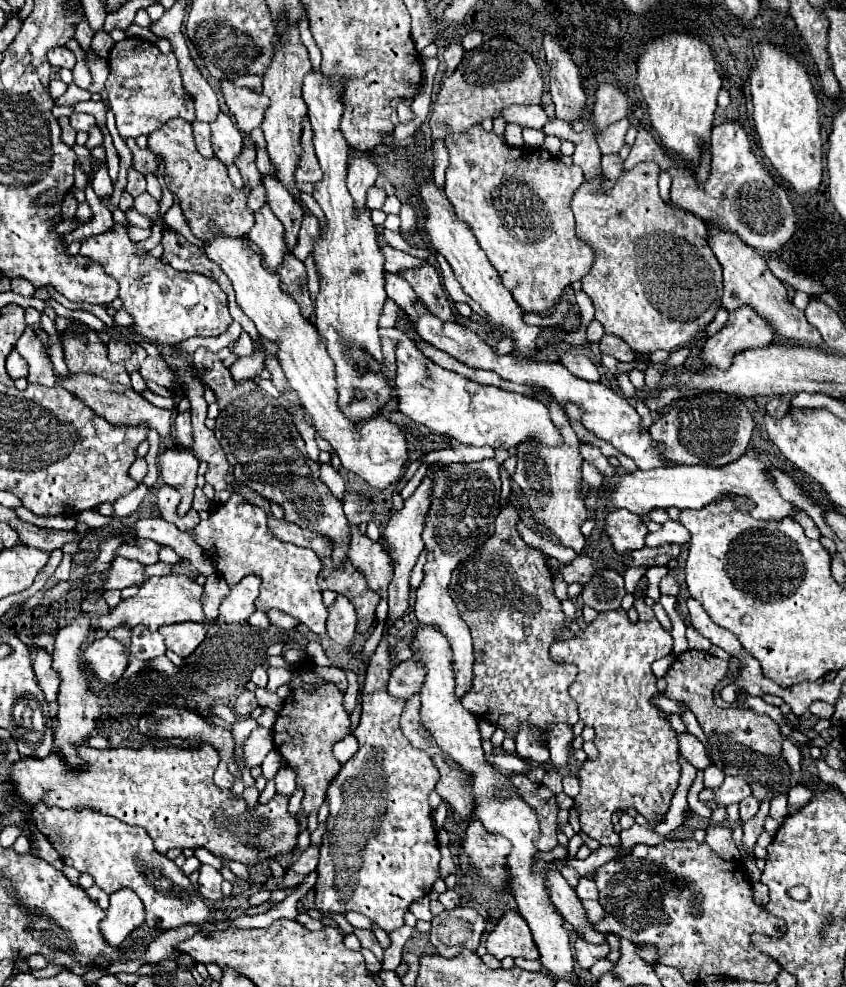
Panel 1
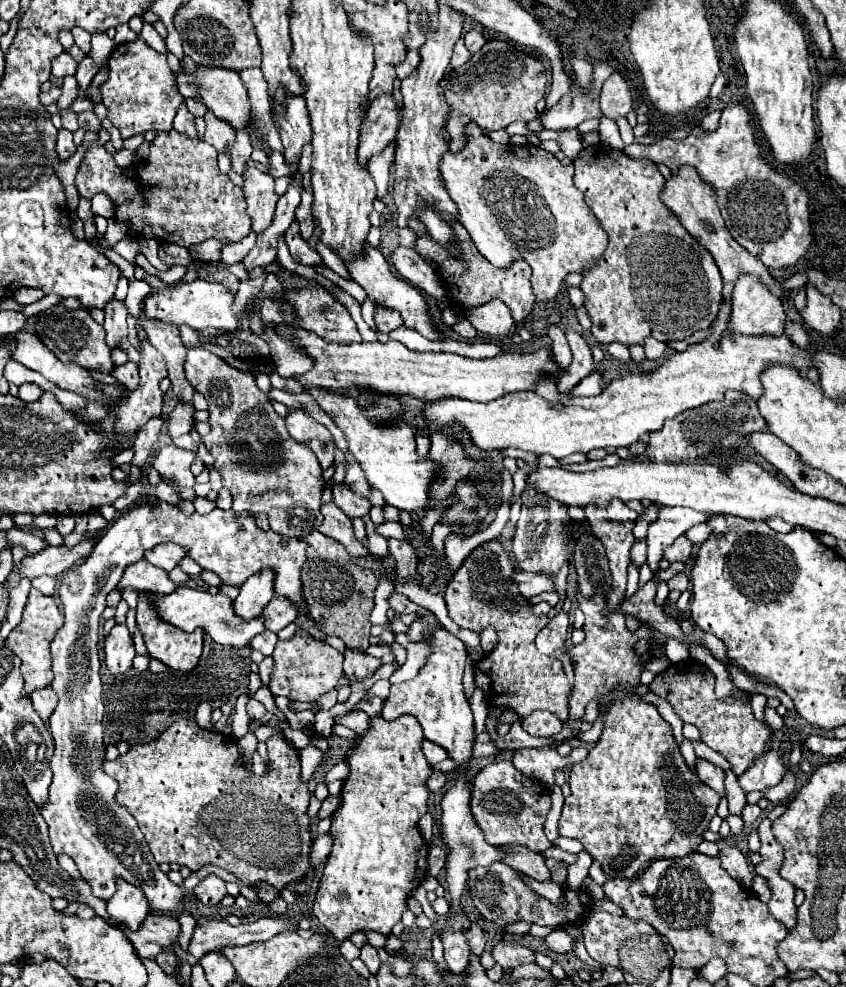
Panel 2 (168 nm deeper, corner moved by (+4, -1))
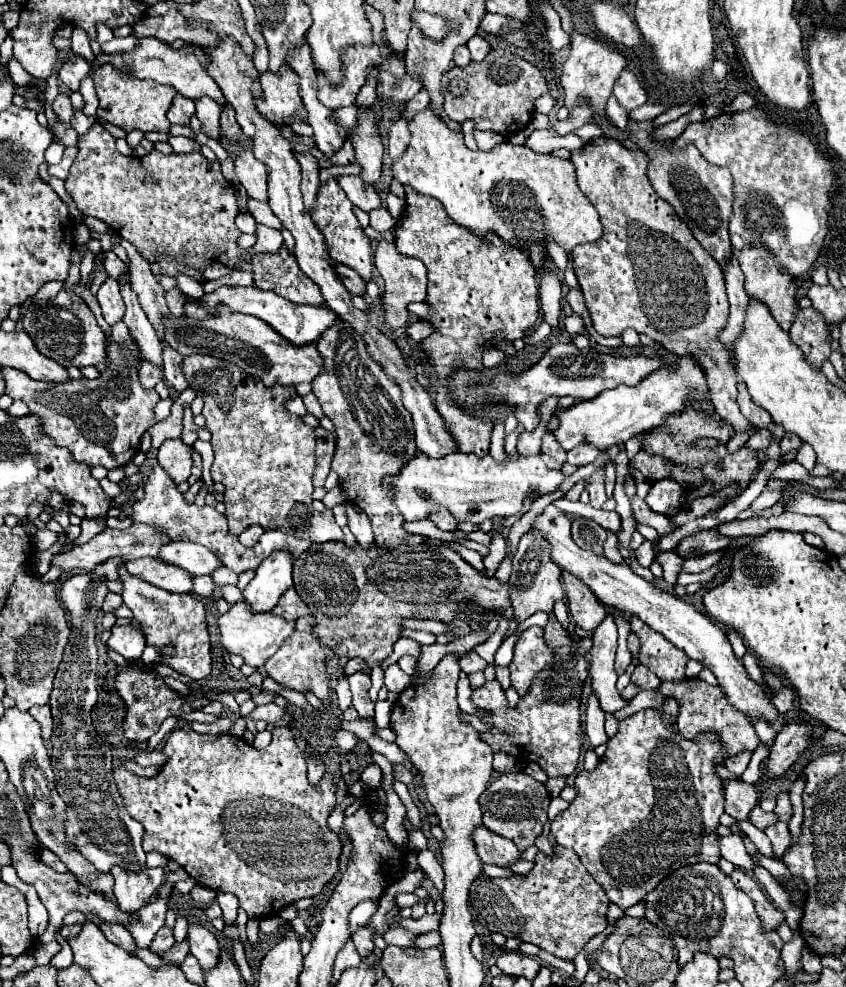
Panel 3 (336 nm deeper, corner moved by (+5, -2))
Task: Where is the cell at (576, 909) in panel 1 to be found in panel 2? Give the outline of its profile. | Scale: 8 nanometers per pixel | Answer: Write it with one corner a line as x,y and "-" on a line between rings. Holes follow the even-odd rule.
508,845
506,849
508,849
508,855
504,857
506,865
510,865
512,869
518,869
520,873
526,873
528,877
540,883
552,881
552,873
546,867
546,861
540,853
534,853
522,845

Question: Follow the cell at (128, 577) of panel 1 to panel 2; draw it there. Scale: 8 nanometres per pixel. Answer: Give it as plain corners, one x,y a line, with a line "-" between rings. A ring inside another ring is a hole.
142,559
142,561
126,567
126,573
122,575
118,587
120,589
130,587
130,589
136,589
140,593
166,595
166,593
172,593
176,589
176,583
172,583
168,579
168,573
164,569
158,569
152,563

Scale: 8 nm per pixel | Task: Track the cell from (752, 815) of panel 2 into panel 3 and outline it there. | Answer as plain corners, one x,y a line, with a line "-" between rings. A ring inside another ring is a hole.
759,804
753,808
753,812
751,812
751,822
759,828
759,830
765,830
767,826
771,826
771,824
777,824
779,822
779,818
777,818
777,814
775,812
765,812

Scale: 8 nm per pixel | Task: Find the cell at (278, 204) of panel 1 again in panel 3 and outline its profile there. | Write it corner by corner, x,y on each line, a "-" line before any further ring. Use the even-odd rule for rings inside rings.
335,264
335,270
337,270
341,282
345,284
345,288
351,294
355,294
355,296
363,296
365,294
365,286
367,284
365,284
365,280
355,270
351,270
349,266
343,266
343,264

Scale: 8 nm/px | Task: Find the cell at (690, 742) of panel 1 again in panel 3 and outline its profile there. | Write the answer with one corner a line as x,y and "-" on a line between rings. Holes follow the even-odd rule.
723,782
725,784
725,812
735,820
749,820
749,812
757,804
757,792
747,782

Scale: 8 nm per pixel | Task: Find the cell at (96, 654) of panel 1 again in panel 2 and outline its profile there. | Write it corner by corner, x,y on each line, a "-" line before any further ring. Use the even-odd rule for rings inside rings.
126,625
112,627
112,631
104,639
102,651
104,651
106,667
112,675
122,675
132,667
132,659
136,651
134,651
134,643

